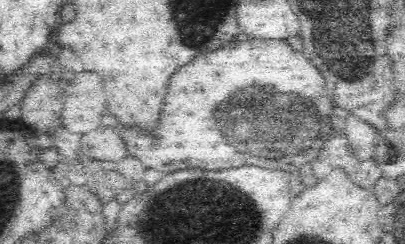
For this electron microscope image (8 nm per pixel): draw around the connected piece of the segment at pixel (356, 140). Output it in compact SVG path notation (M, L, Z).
M349 114L345 118L345 136L358 162L372 159L379 139L378 133L364 121Z

